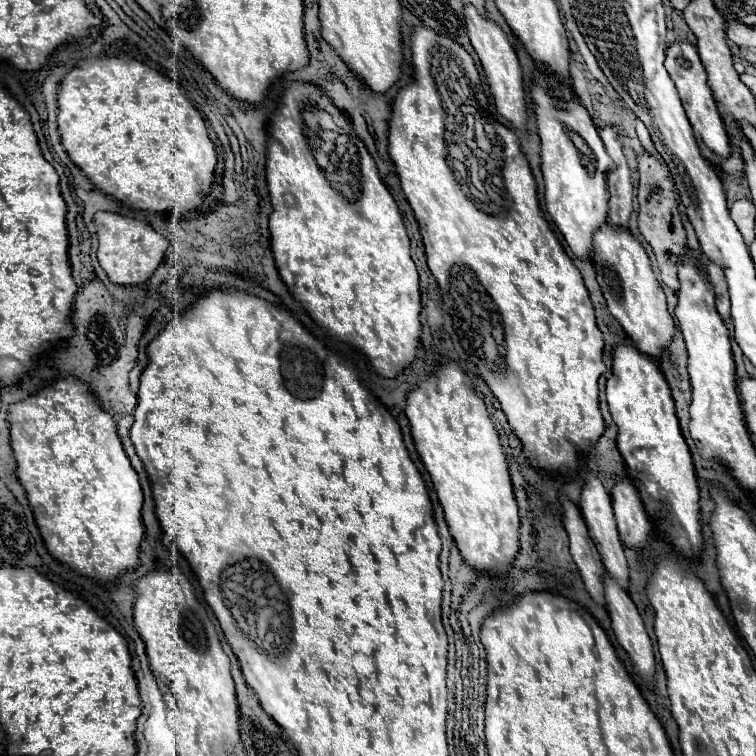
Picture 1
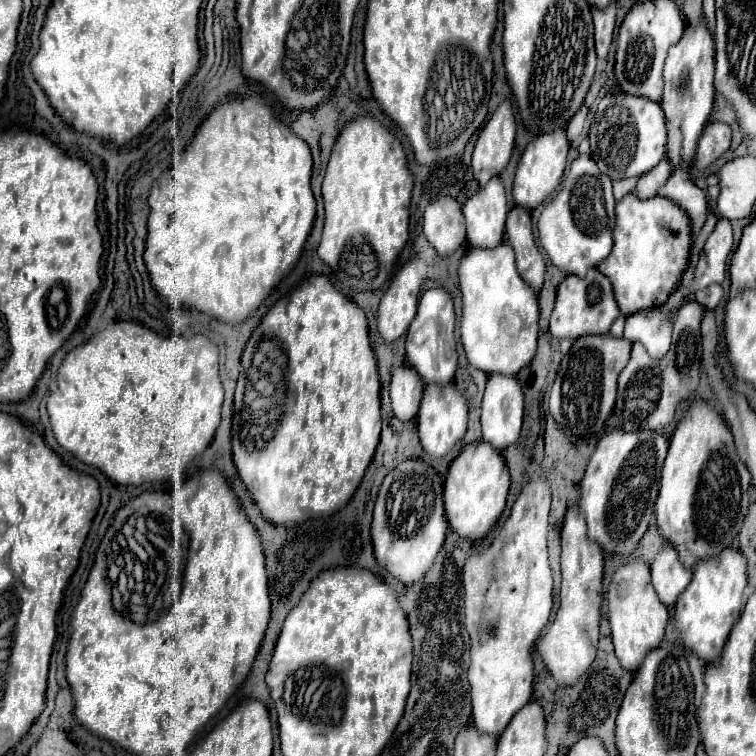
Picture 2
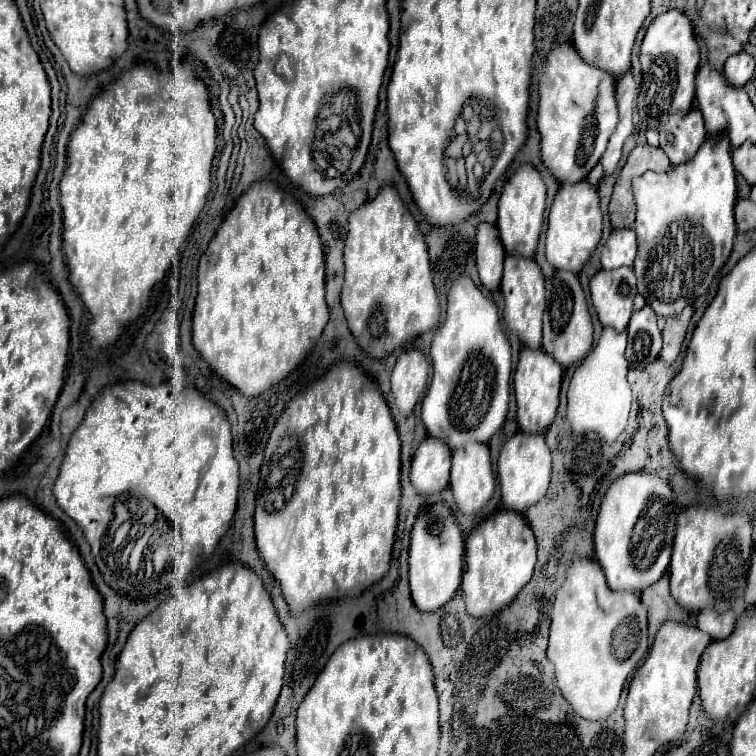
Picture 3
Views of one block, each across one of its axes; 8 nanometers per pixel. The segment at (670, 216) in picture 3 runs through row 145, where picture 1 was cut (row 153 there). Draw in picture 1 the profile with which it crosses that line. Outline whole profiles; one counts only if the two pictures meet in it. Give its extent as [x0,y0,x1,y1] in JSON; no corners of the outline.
[666,40,730,168]

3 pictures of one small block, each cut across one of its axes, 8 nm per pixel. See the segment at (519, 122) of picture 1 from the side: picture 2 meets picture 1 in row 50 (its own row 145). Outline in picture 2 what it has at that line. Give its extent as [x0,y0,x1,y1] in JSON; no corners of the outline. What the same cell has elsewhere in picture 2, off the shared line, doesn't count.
[472,100,516,186]

